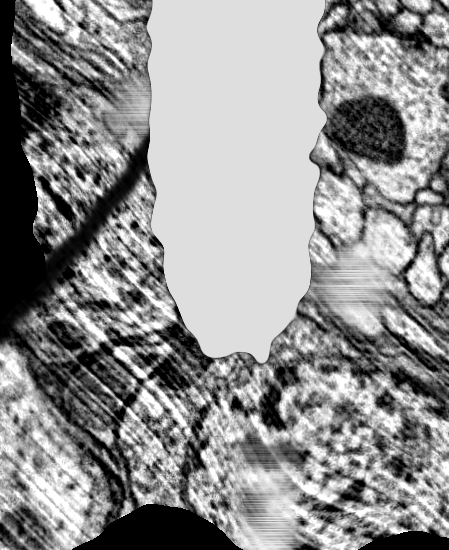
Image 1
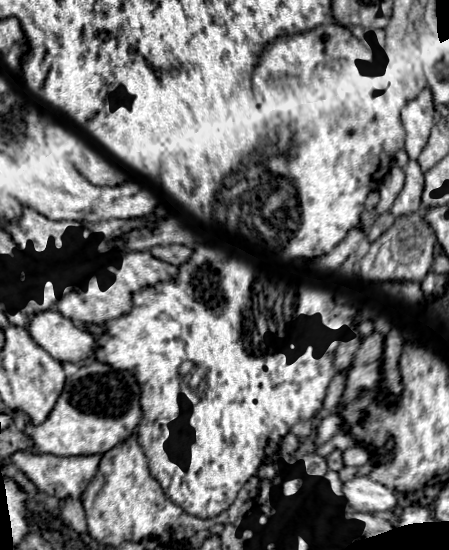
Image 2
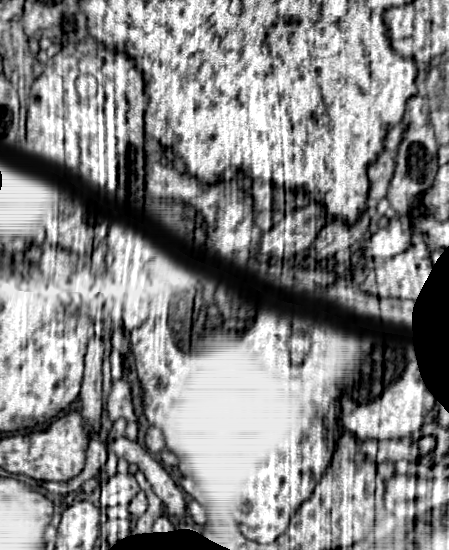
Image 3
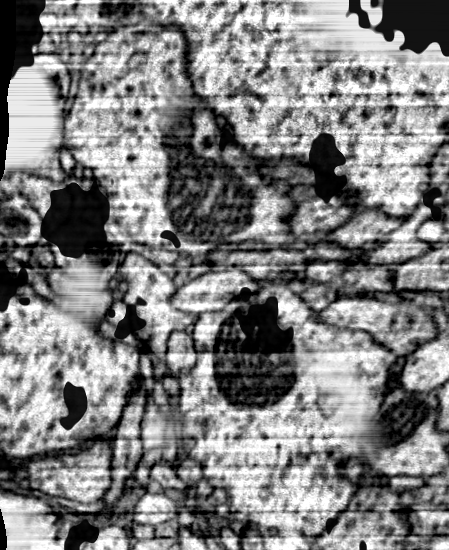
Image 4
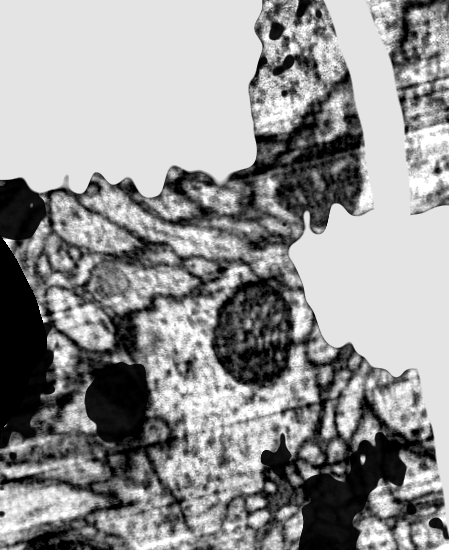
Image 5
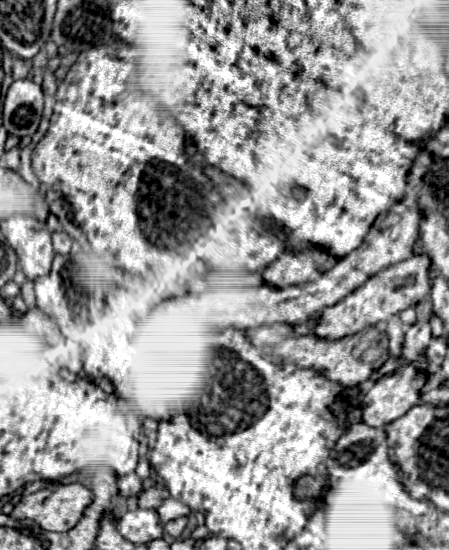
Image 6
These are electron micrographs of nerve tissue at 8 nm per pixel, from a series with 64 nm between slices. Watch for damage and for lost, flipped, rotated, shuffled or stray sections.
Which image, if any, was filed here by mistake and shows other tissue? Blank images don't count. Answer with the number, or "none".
1

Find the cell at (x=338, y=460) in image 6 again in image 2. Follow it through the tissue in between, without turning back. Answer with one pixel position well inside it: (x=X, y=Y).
(x=92, y=413)

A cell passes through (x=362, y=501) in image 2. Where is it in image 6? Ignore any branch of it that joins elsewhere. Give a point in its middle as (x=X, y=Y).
(x=140, y=527)

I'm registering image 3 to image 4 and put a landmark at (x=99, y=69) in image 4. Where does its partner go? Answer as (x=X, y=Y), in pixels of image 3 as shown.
(x=51, y=92)

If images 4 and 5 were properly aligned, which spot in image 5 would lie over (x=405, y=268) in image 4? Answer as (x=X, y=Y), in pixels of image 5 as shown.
(x=109, y=227)

